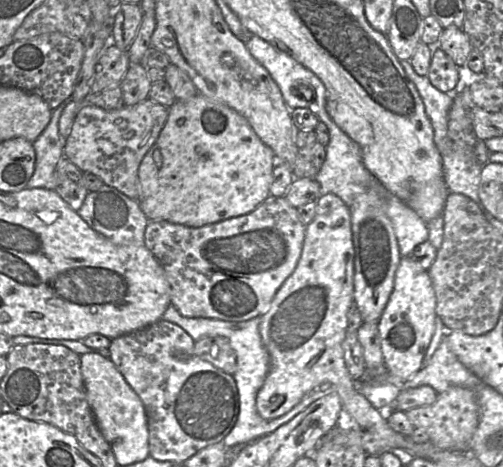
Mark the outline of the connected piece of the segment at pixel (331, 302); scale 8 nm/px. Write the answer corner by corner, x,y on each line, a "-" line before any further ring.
335,194
321,195
316,201
313,220
306,226
301,255
292,274
277,290
266,312
260,316
259,332
263,345
269,354
269,370
257,393
256,409
265,420
272,420
289,412
311,390
323,382
330,382
332,388
322,396
337,391
345,409
357,425
376,433
390,442
390,447
405,450
410,436
393,430
388,421
370,402
358,392
358,383
352,379
344,361
343,341
347,332
347,312
354,303
354,247
352,241
351,216
349,208

